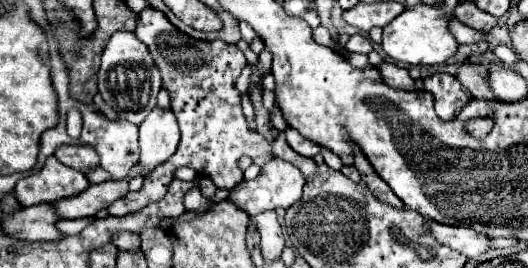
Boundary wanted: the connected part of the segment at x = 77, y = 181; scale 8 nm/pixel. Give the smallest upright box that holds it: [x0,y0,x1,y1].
[16,155,88,207]

